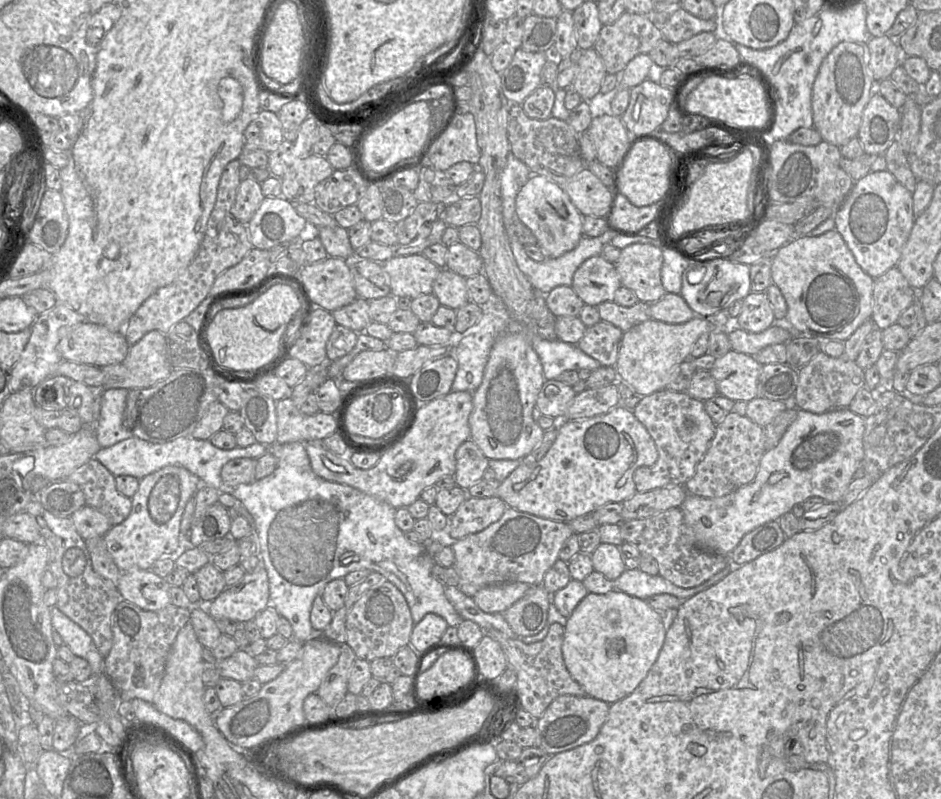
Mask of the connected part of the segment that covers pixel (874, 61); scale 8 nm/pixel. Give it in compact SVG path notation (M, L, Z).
M890 35L872 37L867 43L868 67L874 82L889 78L895 67L901 63L902 53L897 40Z

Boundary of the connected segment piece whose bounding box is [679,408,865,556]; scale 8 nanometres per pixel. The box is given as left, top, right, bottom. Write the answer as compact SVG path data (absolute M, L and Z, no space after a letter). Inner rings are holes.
M848 408L830 410L822 414L798 409L796 419L778 444L763 454L757 474L751 483L716 499L687 494L679 508L686 527L691 531L692 543L701 549L729 556L745 534L767 522L777 521L783 514L791 512L794 505L801 504L808 498L819 497L828 503L840 502L855 472L862 466L864 431L864 418Z

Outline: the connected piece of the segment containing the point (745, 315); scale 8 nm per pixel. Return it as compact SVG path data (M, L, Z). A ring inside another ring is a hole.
M750 292L743 299L743 306L737 318L730 318L733 327L758 333L776 323L771 303L765 292Z

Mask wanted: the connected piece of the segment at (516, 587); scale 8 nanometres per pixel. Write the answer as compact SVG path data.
M523 582L489 585L478 590L473 599L486 613L503 613L521 599L531 586Z

